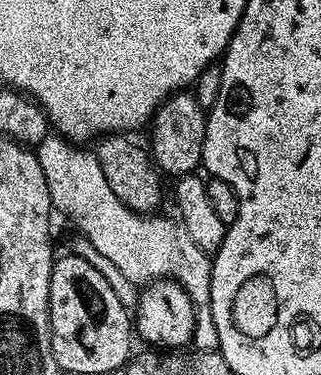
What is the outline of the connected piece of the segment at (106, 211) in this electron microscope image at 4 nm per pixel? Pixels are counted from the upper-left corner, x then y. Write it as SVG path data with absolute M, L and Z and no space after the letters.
M51 133L47 135L36 154L44 169L45 179L48 181L51 206L78 223L79 231L83 238L88 239L94 249L112 262L112 265L119 269L124 277L135 283L135 285L146 285L156 280L173 279L187 293L196 309L196 325L193 346L200 351L215 351L219 345L219 334L216 333L215 321L211 313L211 269L214 266L209 254L206 254L192 240L184 225L177 220L158 219L159 216L142 216L128 209L126 205L109 188L108 179L100 168L97 156L93 153L86 153L86 150L73 147L73 144L62 136Z

